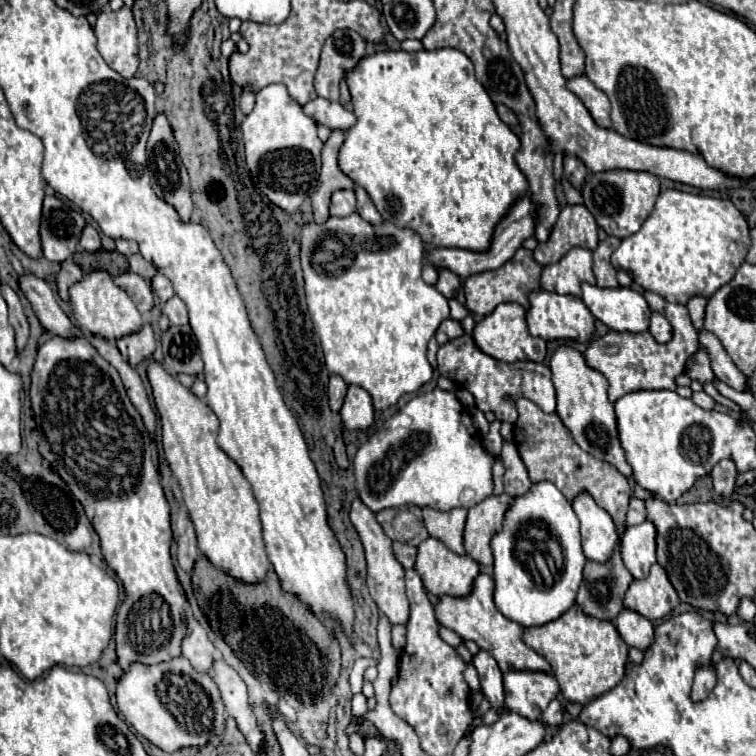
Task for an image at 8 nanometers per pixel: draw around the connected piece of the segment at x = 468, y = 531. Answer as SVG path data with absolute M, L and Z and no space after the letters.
M509 494L489 496L483 502L469 508L467 526L465 526L465 550L475 562L491 566L491 538L503 522L503 510L511 502Z

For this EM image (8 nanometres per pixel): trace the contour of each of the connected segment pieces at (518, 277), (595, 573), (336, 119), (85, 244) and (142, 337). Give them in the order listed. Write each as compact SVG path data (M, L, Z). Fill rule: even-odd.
M519 248L515 252L515 256L505 262L501 268L497 270L491 270L491 272L481 272L481 274L475 274L475 276L469 276L465 280L465 300L467 300L467 308L473 312L473 314L481 314L481 316L487 316L495 310L495 306L503 304L503 302L517 302L521 304L523 308L527 308L527 294L531 294L531 290L539 290L539 274L541 274L541 266L535 262L533 258L533 252L525 250L525 248Z
M615 550L613 558L605 564L585 564L577 604L587 616L611 622L623 610L623 596L631 582L633 576L625 568L619 550Z
M315 98L307 102L303 106L303 112L329 130L349 130L357 122L353 112L347 112L339 102L331 102L327 98Z
M87 226L81 234L81 242L79 246L87 252L97 252L101 250L101 238L99 238L99 232L93 228L93 226Z
M145 324L139 332L135 334L129 334L129 336L123 336L119 338L117 342L117 348L119 352L127 358L127 362L135 368L137 364L149 360L155 352L155 336L153 336L153 330L149 324Z

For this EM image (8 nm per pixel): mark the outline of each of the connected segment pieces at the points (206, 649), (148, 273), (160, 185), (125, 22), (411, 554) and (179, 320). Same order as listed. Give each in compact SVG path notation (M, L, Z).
M189 616L185 620L185 624L187 624L187 634L181 642L183 656L189 658L189 662L193 664L195 670L211 672L211 664L213 664L213 656L215 656L217 648L213 646L213 642L209 640L205 630L199 626L199 622L193 616Z
M133 254L127 260L129 260L129 270L135 272L135 274L139 274L139 276L143 276L143 278L153 278L157 274L155 266L149 264L141 254Z
M159 114L155 118L149 140L147 140L147 168L153 178L151 188L155 190L155 194L159 198L163 198L167 204L175 206L175 210L183 222L189 222L191 208L193 208L191 206L191 192L189 192L189 176L187 176L187 170L179 158L179 146L173 136L173 130L169 126L169 120L163 114Z
M125 6L119 12L105 8L97 16L95 36L97 36L97 50L101 52L103 60L123 78L135 76L139 56L137 56L137 28L133 12Z
M393 542L393 552L395 558L399 560L399 564L403 568L413 568L415 566L415 558L417 558L417 548L411 544L403 544L403 542Z
M173 296L171 300L165 302L163 314L165 314L165 316L171 320L171 324L175 324L175 326L181 326L181 324L187 324L187 322L189 322L189 318L187 318L187 306L185 306L183 300L177 298L177 296Z

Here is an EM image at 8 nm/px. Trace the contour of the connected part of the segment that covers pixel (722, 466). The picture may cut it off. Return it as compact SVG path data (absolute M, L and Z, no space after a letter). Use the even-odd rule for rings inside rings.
M721 460L721 462L713 468L711 478L713 478L713 488L715 488L715 492L717 492L721 498L729 498L729 496L735 492L735 478L737 478L737 470L735 470L733 460Z

